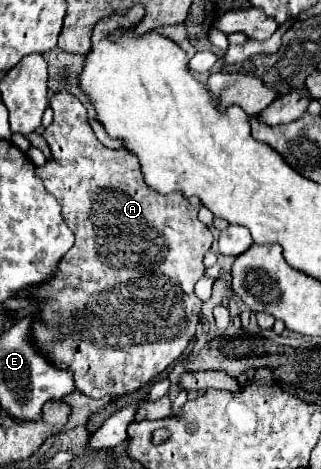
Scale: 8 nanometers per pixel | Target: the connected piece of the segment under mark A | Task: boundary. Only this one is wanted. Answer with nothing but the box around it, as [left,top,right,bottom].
[17,93,213,399]

